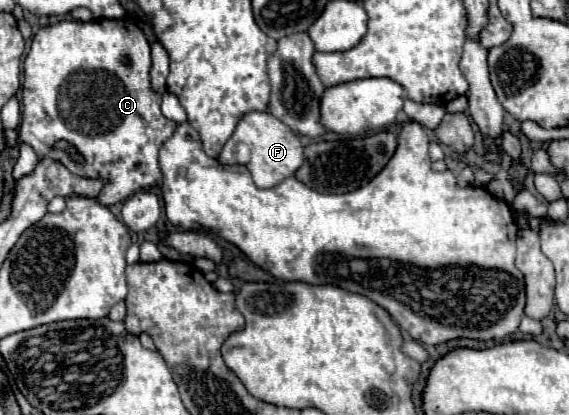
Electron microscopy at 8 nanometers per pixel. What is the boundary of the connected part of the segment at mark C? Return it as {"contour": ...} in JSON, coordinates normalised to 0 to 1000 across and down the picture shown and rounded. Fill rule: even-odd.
{"contour":[[[227,41],[167,46],[156,55],[107,51],[69,70],[40,147],[44,200],[40,200],[40,287],[33,306],[33,335],[40,345],[51,345],[69,378],[90,373],[132,422],[181,431],[185,451],[170,475],[178,494],[199,494],[206,484],[220,484],[230,465],[272,446],[283,431],[276,393],[279,354],[304,325],[311,296],[283,277],[279,263],[283,229],[265,219],[262,161],[265,161],[262,99]],[[216,133],[227,137],[227,157],[213,152]],[[107,335],[135,359],[135,369],[146,378],[139,393],[118,364],[93,359],[93,349]]]}

